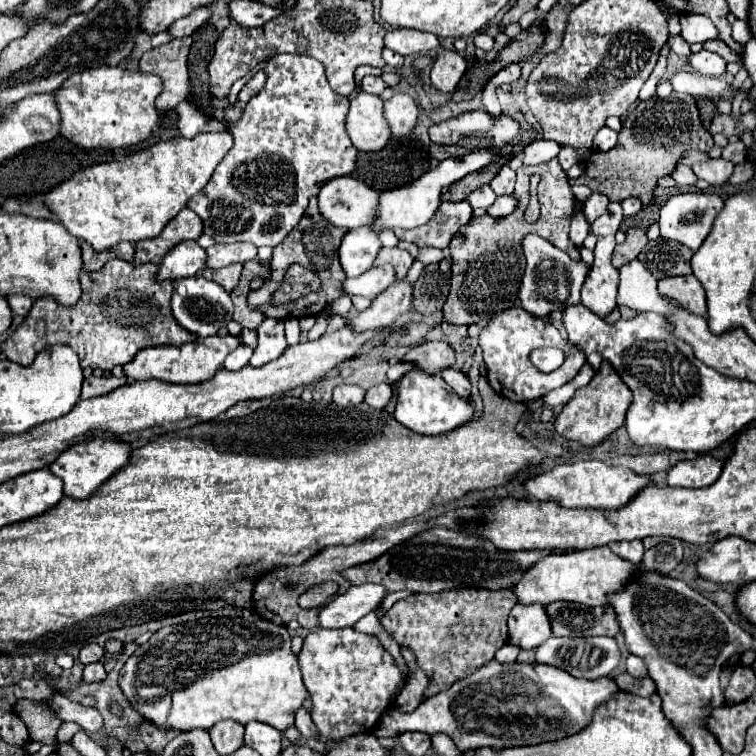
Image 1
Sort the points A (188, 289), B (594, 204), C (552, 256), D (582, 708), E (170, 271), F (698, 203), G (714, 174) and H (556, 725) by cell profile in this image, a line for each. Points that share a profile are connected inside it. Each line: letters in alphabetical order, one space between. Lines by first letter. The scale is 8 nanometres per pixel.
A
B
C
D H
E
F
G

